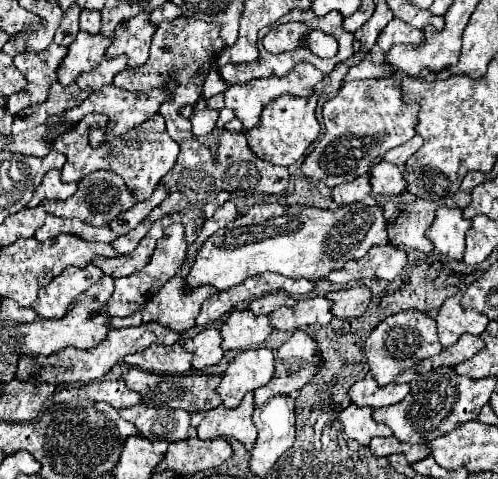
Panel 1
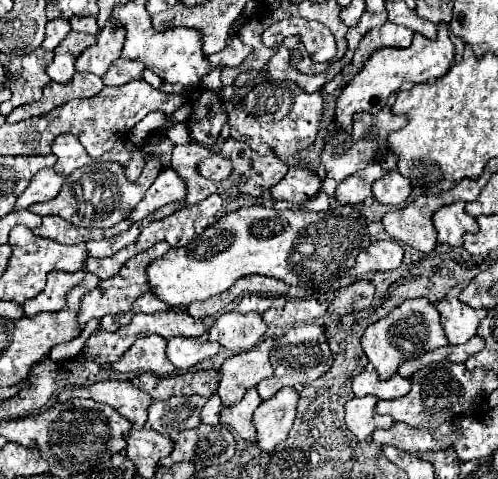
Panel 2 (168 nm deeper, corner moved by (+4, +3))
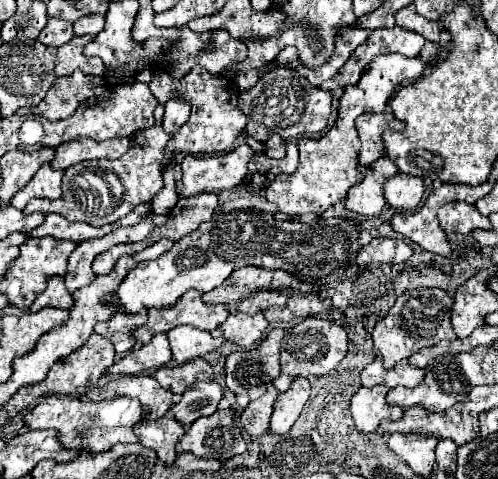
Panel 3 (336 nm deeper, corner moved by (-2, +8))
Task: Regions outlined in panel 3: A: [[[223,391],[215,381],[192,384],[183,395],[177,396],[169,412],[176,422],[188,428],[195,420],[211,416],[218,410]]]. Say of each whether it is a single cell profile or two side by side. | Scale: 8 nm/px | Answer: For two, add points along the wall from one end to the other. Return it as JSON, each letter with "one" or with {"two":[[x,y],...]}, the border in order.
{"A":"one"}

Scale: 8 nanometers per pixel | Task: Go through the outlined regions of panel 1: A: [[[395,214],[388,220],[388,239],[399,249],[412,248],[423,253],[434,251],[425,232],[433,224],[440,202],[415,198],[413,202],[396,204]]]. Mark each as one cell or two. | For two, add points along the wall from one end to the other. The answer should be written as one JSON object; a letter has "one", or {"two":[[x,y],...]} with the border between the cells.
{"A":"one"}

